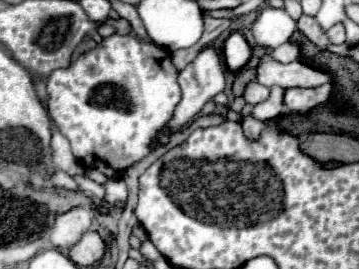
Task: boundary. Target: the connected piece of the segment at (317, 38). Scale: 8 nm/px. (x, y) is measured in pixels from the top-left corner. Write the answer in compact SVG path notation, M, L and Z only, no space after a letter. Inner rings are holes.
M301 16L301 20L297 22L297 26L299 26L299 30L301 30L313 44L317 44L319 48L327 48L327 46L329 46L329 36L327 36L327 32L317 24L315 18L311 18L311 16Z

